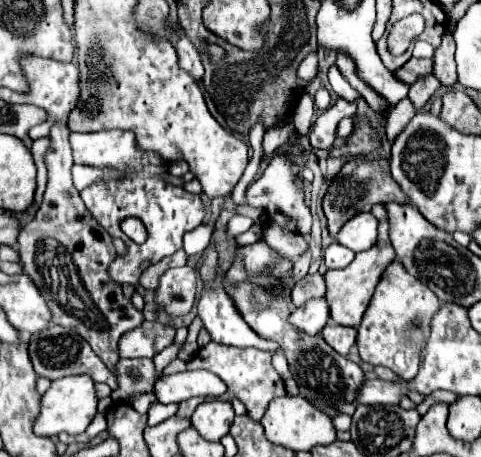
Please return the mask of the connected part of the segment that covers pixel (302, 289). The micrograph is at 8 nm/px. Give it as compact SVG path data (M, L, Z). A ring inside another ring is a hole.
M320 272L308 274L300 282L296 282L296 286L292 288L292 304L296 308L298 306L304 306L308 300L324 296L324 292L326 292L326 286L324 286L322 274Z

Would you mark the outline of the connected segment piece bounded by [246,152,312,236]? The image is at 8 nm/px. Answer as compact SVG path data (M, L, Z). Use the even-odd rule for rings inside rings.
M276 152L268 164L268 168L264 170L264 174L252 182L246 190L246 202L248 206L254 206L254 208L262 208L266 210L268 218L274 220L278 226L290 230L290 232L296 232L296 234L310 234L310 224L312 224L312 214L310 214L310 208L306 206L304 202L304 190L298 190L296 188L296 182L294 182L294 172L292 172L292 160L288 154L284 152Z

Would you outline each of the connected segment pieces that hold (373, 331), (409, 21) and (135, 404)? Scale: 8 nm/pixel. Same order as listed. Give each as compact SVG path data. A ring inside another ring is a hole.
M394 260L382 274L370 306L358 326L358 350L364 362L374 366L388 366L404 380L412 380L418 374L420 350L428 342L428 328L432 316L440 310L440 302L434 292L424 288L420 280L408 276L404 266Z
M412 14L396 22L387 39L388 49L394 56L399 56L408 50L410 42L420 36L424 30L424 18L420 14Z
M154 393L136 394L130 399L132 407L141 414L147 414L151 404L155 401L157 398Z

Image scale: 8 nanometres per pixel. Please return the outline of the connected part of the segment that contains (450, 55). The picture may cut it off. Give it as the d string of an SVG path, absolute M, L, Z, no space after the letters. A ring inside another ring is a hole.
M444 32L442 44L434 50L434 76L442 82L442 86L452 86L456 82L454 40L450 32Z

